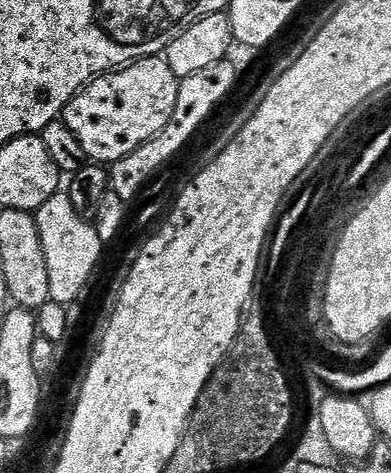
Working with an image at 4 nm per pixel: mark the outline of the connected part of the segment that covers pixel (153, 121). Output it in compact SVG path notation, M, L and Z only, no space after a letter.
M164 57L138 58L124 68L93 79L66 104L63 120L83 144L90 163L112 164L131 156L135 148L156 134L163 134L174 121L178 100L179 80Z

